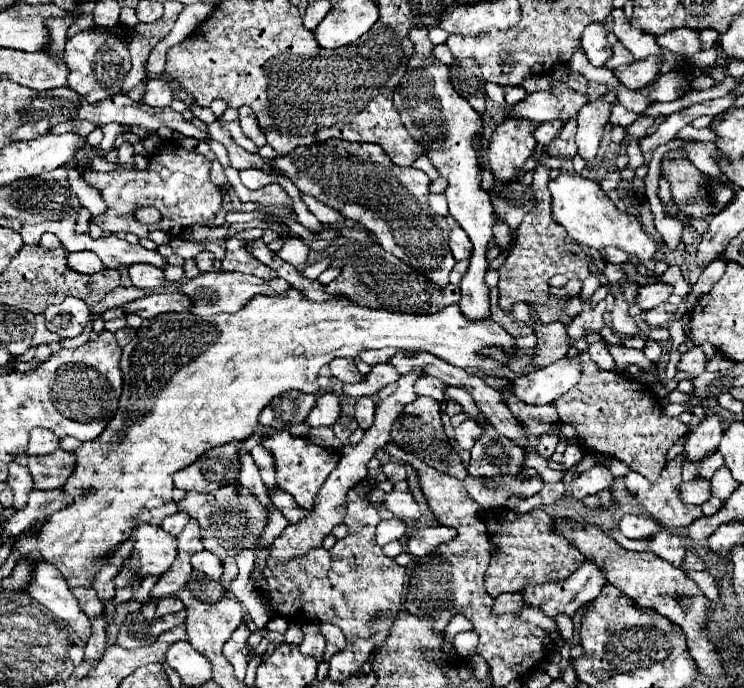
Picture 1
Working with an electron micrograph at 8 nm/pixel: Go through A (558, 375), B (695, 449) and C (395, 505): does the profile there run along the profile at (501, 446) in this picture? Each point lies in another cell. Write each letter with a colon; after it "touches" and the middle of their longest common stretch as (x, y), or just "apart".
A: apart
B: apart
C: apart

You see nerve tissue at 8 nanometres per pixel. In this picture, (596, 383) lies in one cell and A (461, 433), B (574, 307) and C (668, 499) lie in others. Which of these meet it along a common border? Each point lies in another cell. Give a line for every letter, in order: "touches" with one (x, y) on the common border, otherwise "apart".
A: apart
B: apart
C: touches (645, 478)

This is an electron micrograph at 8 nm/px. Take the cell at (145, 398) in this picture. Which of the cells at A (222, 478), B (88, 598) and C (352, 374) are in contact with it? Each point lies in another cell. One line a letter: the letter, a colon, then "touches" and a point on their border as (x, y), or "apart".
A: touches (197, 458)
B: touches (81, 585)
C: touches (342, 357)

